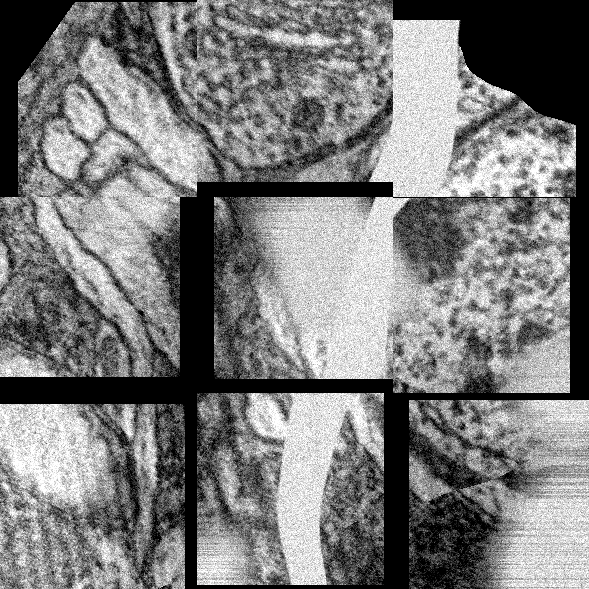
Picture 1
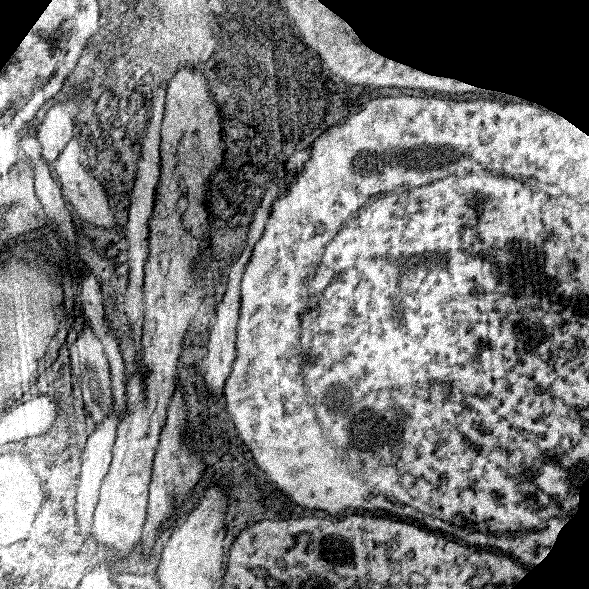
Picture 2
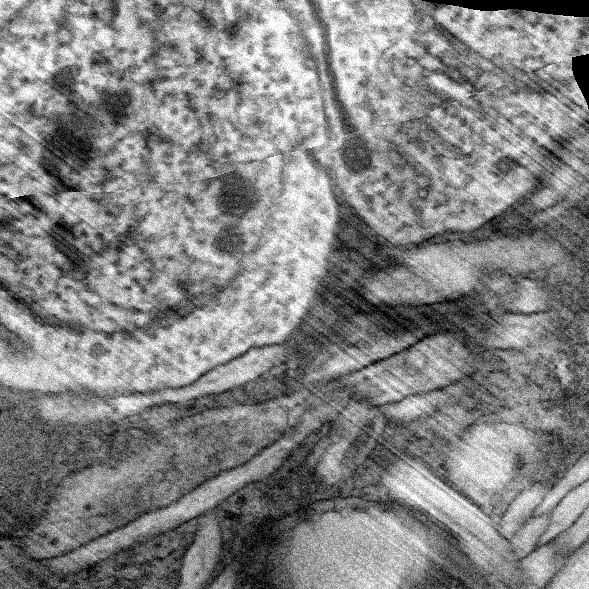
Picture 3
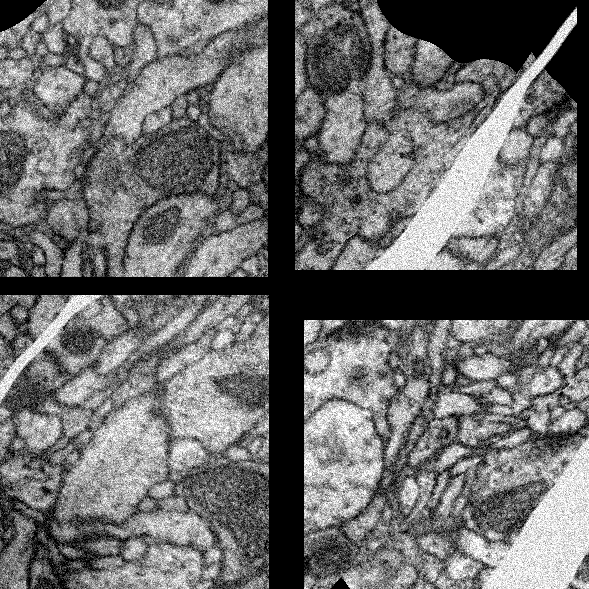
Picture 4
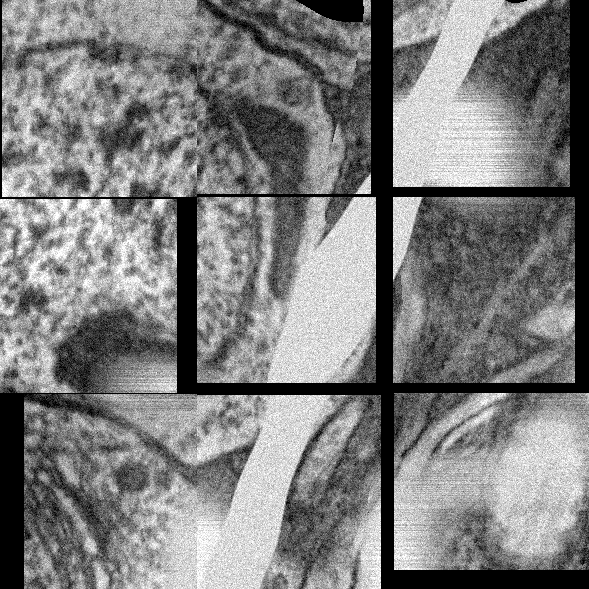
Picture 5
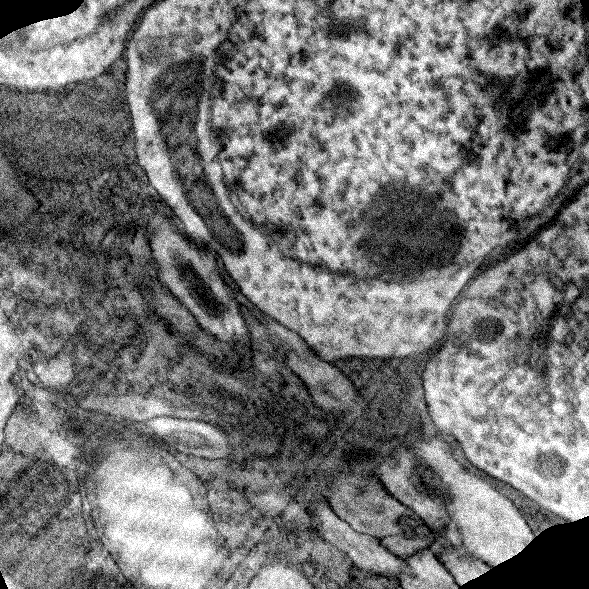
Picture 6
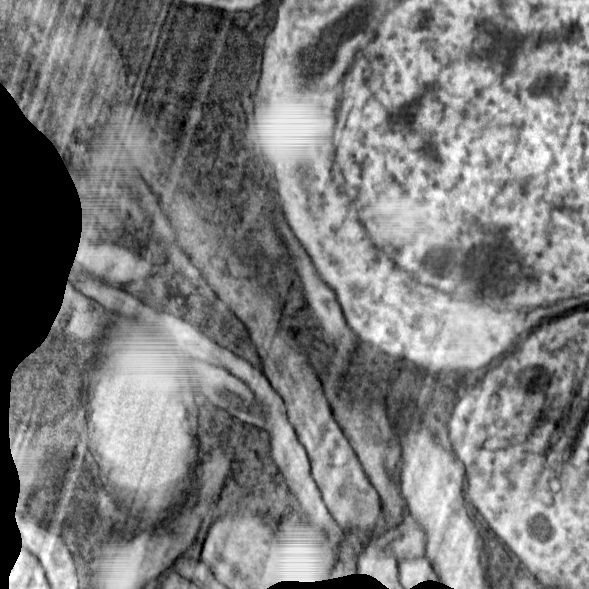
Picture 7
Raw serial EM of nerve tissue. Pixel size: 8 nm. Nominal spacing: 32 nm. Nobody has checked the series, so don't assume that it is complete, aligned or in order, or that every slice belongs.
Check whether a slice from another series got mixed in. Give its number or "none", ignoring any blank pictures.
4

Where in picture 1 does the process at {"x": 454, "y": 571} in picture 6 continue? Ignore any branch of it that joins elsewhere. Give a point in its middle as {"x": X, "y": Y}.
{"x": 86, "y": 118}

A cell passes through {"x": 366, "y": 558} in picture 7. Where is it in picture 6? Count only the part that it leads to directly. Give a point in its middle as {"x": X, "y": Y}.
{"x": 424, "y": 578}

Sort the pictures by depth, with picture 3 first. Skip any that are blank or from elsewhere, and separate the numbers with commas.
3, 2, 7, 1, 5, 6

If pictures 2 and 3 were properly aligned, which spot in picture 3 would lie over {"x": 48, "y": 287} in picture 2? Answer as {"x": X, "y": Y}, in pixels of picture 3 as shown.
{"x": 299, "y": 543}

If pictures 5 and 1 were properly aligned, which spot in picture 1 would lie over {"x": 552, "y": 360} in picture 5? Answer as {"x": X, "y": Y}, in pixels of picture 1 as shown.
{"x": 137, "y": 537}

